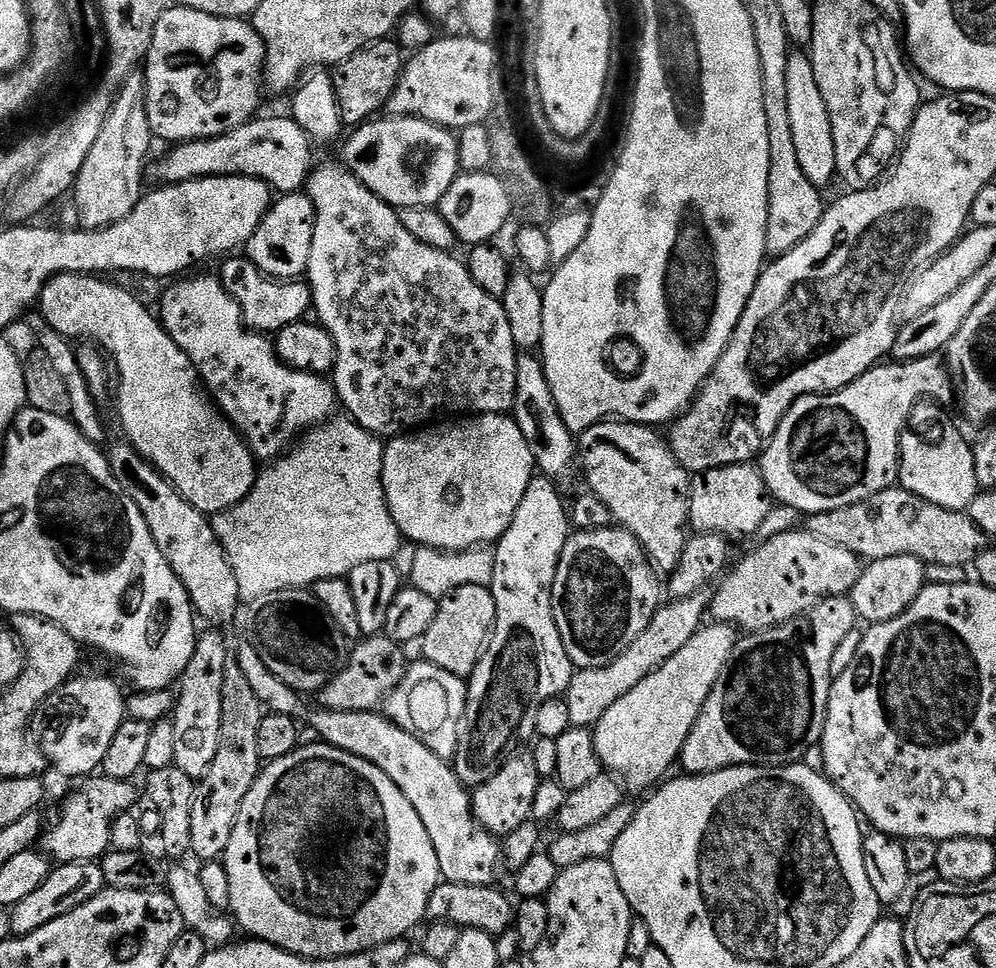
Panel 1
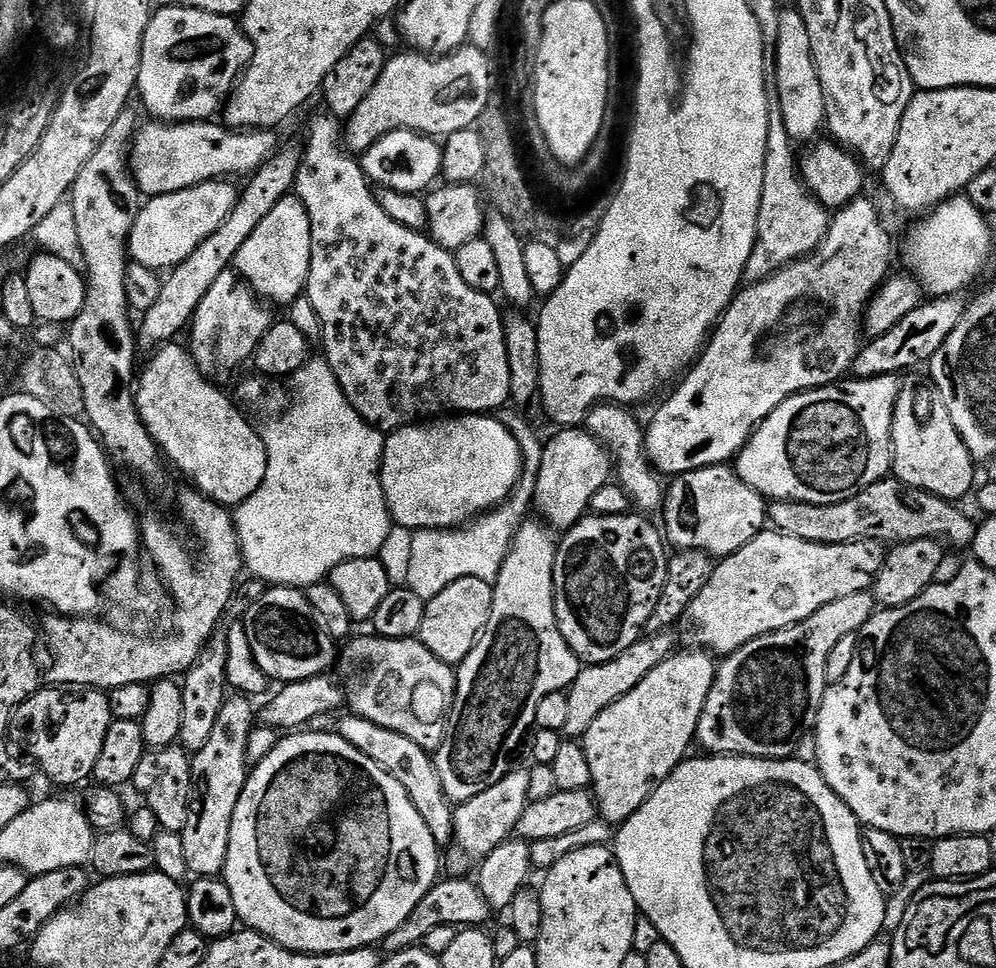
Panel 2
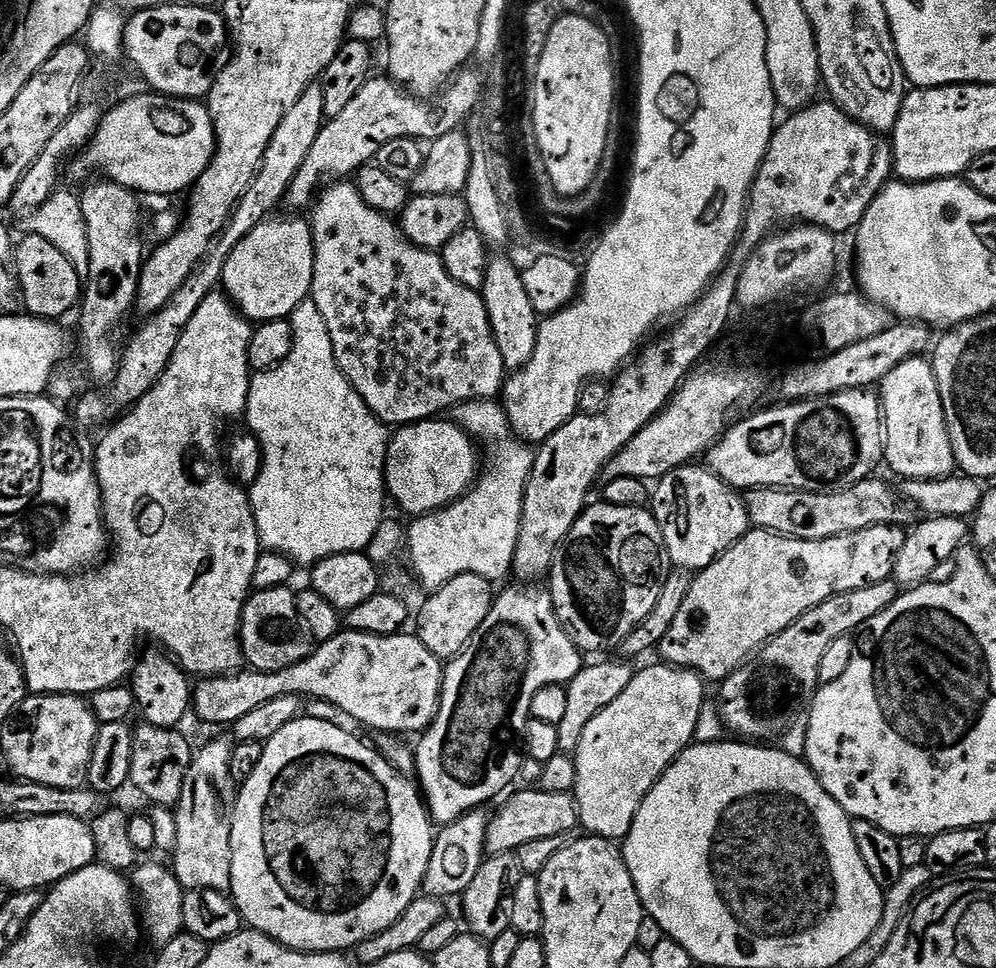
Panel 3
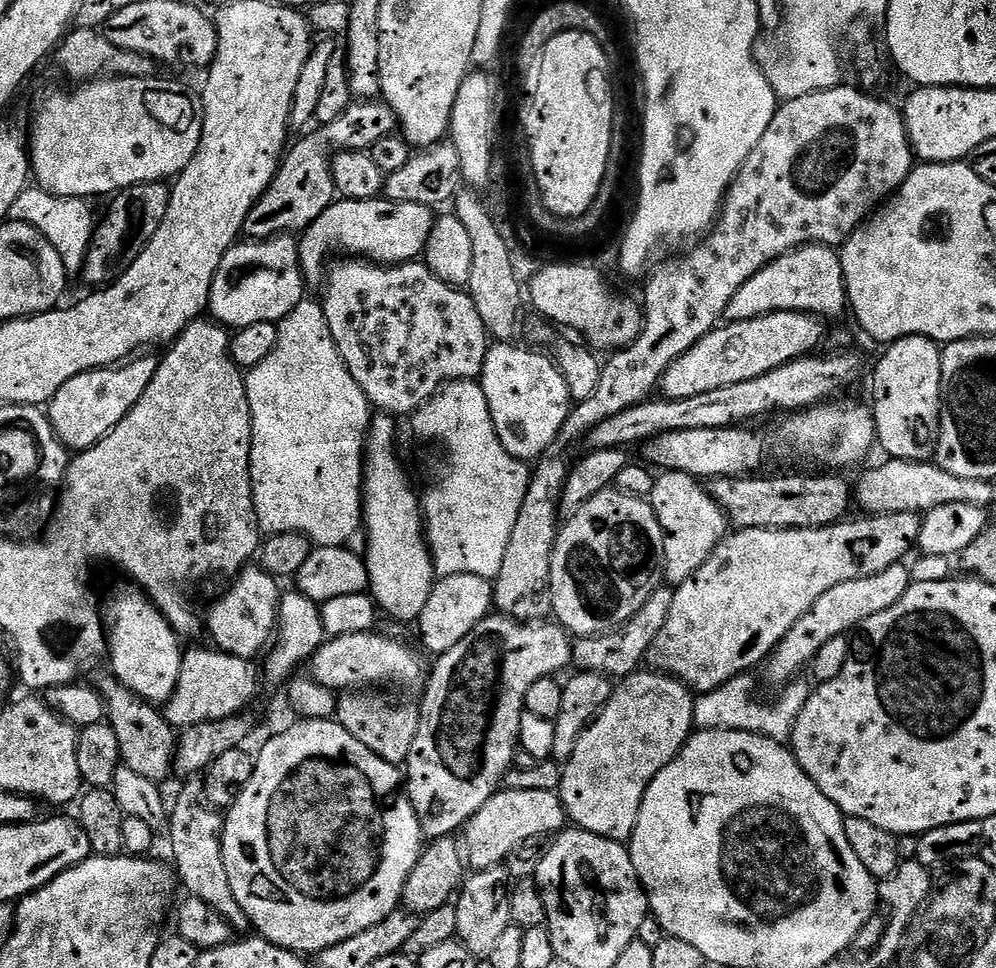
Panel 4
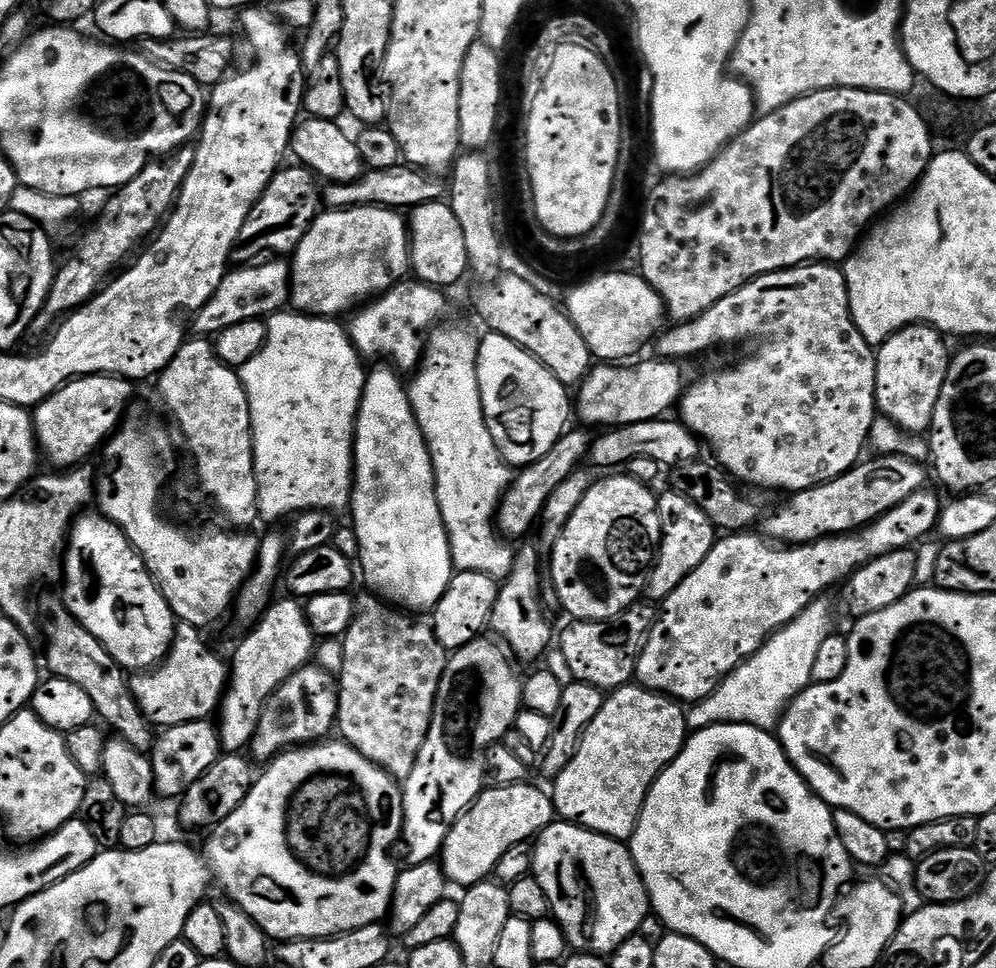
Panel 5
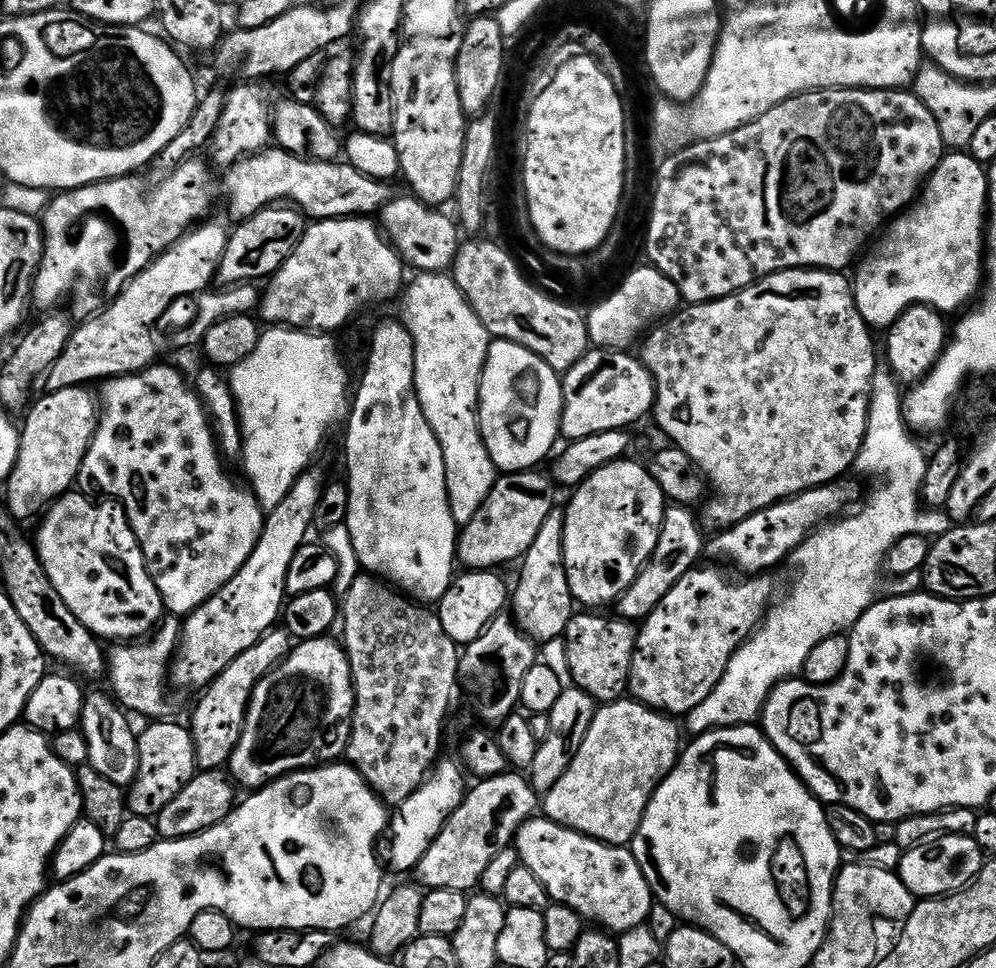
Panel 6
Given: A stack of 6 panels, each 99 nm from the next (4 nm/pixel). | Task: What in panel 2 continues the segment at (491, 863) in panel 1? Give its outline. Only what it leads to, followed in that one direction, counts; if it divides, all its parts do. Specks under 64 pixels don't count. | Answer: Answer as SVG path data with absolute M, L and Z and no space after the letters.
M348 714L348 717L341 722L338 734L346 742L350 742L350 746L354 746L354 750L362 750L362 754L366 754L366 758L378 762L378 766L382 766L382 770L386 770L386 774L390 774L399 782L402 790L406 790L410 802L414 802L418 814L422 814L422 822L426 822L430 834L434 834L437 845L445 846L444 844L453 843L452 813L454 808L447 794L442 790L436 761L430 755L429 749L418 746L418 742L410 742L410 738L406 738L402 734L394 734L394 730L386 730L355 714Z

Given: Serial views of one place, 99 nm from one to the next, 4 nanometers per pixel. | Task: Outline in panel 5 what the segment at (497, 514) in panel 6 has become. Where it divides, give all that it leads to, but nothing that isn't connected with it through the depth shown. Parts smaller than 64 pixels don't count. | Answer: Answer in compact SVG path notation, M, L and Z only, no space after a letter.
M573 427L565 431L560 441L546 453L541 460L521 467L515 473L512 485L508 488L508 493L500 500L500 510L498 513L498 528L505 537L524 536L528 531L537 527L541 514L546 506L546 498L554 494L555 488L561 484L565 478L570 478L570 474L581 467L580 459L583 461L592 448L594 439L593 433L583 427Z

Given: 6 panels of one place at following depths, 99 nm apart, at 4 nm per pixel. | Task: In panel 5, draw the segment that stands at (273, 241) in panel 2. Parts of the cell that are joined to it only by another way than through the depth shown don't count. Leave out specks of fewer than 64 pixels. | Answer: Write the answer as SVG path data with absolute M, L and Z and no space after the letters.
M268 258L247 266L236 266L225 272L216 293L195 313L196 328L201 337L212 338L216 333L235 326L237 322L267 318L283 309L290 300L292 273L284 258Z

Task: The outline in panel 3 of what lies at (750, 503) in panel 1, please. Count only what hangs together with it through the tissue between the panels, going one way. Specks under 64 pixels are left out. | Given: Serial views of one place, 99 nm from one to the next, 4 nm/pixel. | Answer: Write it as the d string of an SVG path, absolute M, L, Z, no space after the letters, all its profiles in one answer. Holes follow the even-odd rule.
M695 463L675 468L655 481L650 511L658 522L667 559L677 569L699 570L710 566L727 548L750 530L743 495L722 478ZM700 467L700 468L696 468Z

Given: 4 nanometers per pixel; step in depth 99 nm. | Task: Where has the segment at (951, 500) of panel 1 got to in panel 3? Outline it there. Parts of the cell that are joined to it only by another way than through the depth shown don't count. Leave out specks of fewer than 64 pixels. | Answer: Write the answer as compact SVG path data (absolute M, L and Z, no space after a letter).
M915 356L890 370L878 385L878 395L884 422L884 460L904 480L941 480L957 471L954 450L950 446L950 434L946 426L946 414L942 410L942 394L938 394L938 382L934 378L931 359Z

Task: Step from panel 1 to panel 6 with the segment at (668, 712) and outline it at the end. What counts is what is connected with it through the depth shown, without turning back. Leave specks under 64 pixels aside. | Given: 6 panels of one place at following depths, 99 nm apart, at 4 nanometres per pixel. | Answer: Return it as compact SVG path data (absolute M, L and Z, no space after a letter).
M631 698L597 707L594 722L566 774L543 797L543 815L604 844L631 845L656 787L680 759L682 743L676 724L665 713Z

